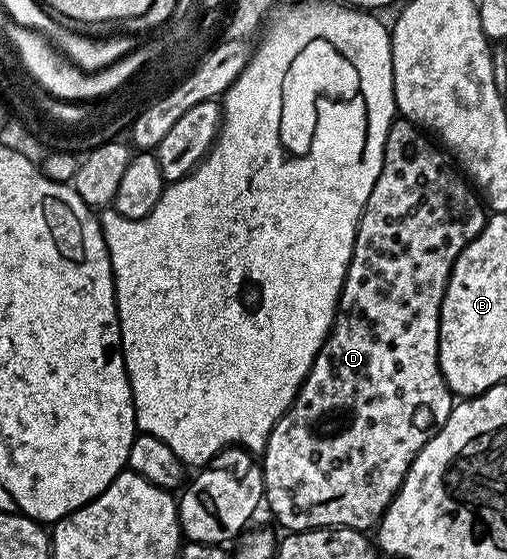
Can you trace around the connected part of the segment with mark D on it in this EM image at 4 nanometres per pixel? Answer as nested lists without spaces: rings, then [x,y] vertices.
[[[396,117],[389,128],[389,136],[385,140],[385,156],[381,164],[381,176],[377,176],[377,184],[373,188],[373,192],[369,192],[369,200],[365,204],[363,215],[359,221],[357,236],[353,244],[353,256],[337,304],[335,323],[332,324],[331,331],[327,334],[321,352],[317,352],[317,360],[313,360],[313,364],[309,368],[309,376],[301,384],[293,404],[283,413],[281,420],[277,420],[267,441],[267,446],[261,451],[265,506],[271,509],[272,516],[284,526],[282,528],[284,531],[298,532],[344,526],[367,532],[370,531],[370,526],[371,529],[378,527],[393,496],[401,488],[417,452],[421,452],[421,448],[425,448],[425,444],[429,444],[429,440],[441,429],[445,420],[449,420],[453,395],[445,384],[445,376],[439,367],[441,300],[445,296],[445,288],[449,284],[449,276],[457,256],[461,256],[464,248],[477,237],[489,217],[480,195],[472,189],[468,179],[457,170],[455,174],[454,169],[456,170],[456,167],[449,161],[448,155],[424,131],[412,126],[406,118]]]

